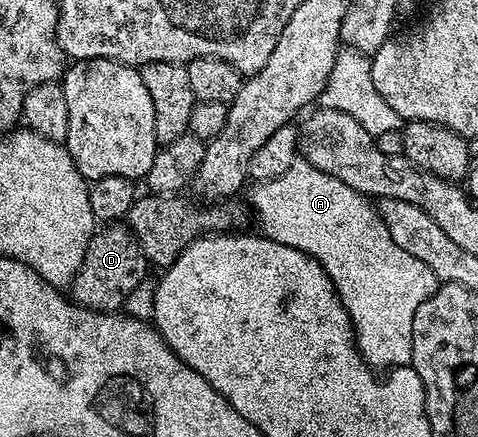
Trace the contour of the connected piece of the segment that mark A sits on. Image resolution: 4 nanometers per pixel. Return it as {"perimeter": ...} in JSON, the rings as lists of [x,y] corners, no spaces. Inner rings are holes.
{"perimeter":[[[303,159],[295,161],[286,175],[251,187],[250,209],[254,221],[260,224],[259,232],[274,243],[302,251],[323,267],[350,315],[356,346],[369,366],[411,366],[414,311],[418,311],[418,307],[434,295],[438,282],[434,271],[430,271],[422,259],[414,259],[414,255],[402,251],[402,247],[390,239],[390,231],[386,231],[386,223],[382,223],[375,204],[369,203],[364,194],[354,191],[354,187],[346,187],[342,179],[318,171],[318,167]]]}

